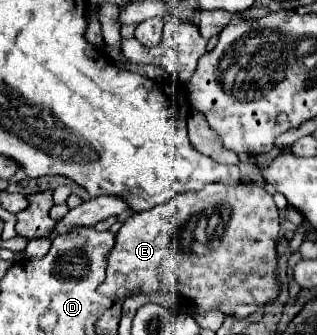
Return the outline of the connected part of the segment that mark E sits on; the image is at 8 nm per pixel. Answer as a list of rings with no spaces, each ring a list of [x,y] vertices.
[[[212,183],[196,193],[174,195],[168,203],[134,213],[124,221],[116,233],[116,245],[108,255],[106,279],[100,285],[100,293],[110,295],[116,303],[120,303],[122,297],[132,291],[176,291],[204,311],[220,309],[226,315],[244,319],[258,307],[274,301],[278,295],[278,285],[274,279],[278,229],[278,209],[274,199],[260,185]]]

